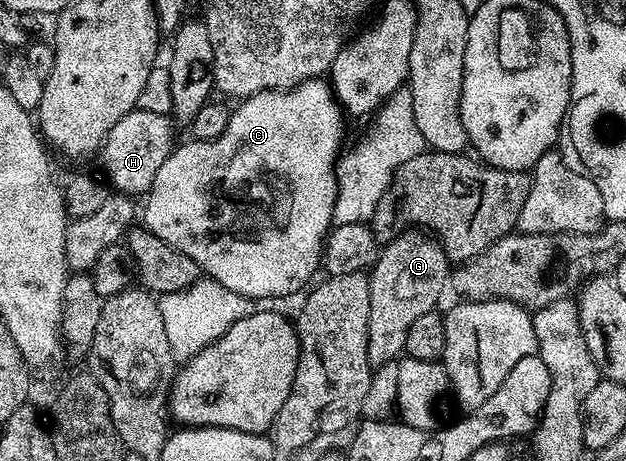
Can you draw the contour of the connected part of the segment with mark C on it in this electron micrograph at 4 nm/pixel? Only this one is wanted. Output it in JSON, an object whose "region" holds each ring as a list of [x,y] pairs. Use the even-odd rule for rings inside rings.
{"region":[[[316,78],[301,82],[296,88],[284,88],[283,91],[269,90],[258,92],[252,96],[240,99],[239,105],[234,105],[229,126],[225,126],[225,134],[221,138],[212,140],[192,139],[191,144],[180,143],[172,147],[169,158],[161,162],[161,170],[157,170],[157,178],[153,178],[153,186],[145,194],[147,205],[141,208],[141,224],[161,238],[173,250],[185,254],[193,262],[197,262],[200,273],[206,274],[210,279],[215,280],[223,287],[227,287],[237,294],[245,295],[248,299],[262,302],[271,300],[274,296],[287,296],[298,288],[306,289],[312,283],[311,275],[320,271],[323,259],[323,246],[327,239],[328,232],[333,227],[333,206],[337,198],[337,161],[340,159],[339,147],[343,144],[343,120],[345,113],[335,99],[330,83],[326,79]]]}

